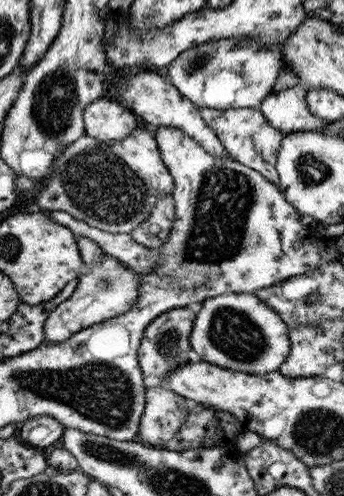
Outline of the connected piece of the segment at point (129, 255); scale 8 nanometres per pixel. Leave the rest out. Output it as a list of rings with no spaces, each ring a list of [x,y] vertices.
[[[58,211],[47,212],[55,222],[66,226],[75,237],[84,236],[97,243],[104,254],[117,257],[133,269],[134,272],[142,275],[152,271],[157,264],[157,248],[147,248],[136,243],[131,238],[131,234],[111,234],[90,227],[85,223],[76,221],[70,214]]]

